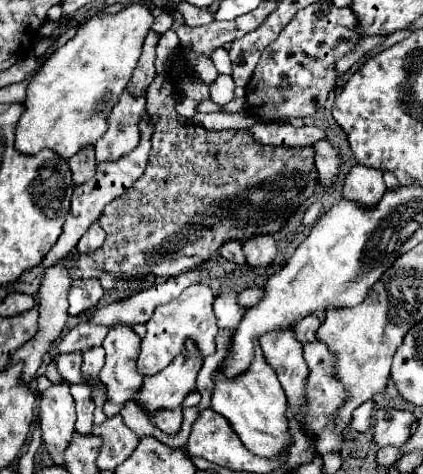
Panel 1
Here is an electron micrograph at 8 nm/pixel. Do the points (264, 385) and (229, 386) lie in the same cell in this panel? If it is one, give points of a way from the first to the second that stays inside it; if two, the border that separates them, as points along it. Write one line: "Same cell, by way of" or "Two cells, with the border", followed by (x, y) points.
Same cell, by way of (260, 376)

